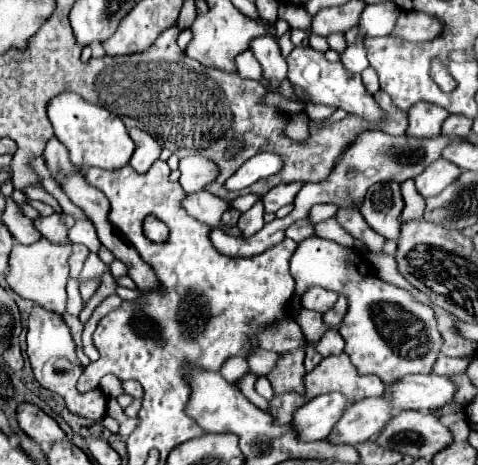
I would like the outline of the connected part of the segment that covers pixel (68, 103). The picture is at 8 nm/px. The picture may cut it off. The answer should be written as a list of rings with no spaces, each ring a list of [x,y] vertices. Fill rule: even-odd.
[[[65,92],[65,94],[55,96],[49,102],[47,116],[53,124],[57,140],[65,144],[65,148],[71,154],[71,162],[77,168],[97,166],[103,170],[119,170],[125,164],[129,164],[135,150],[135,142],[129,138],[127,128],[121,122],[121,118],[111,114],[109,110],[89,104],[73,92]]]

